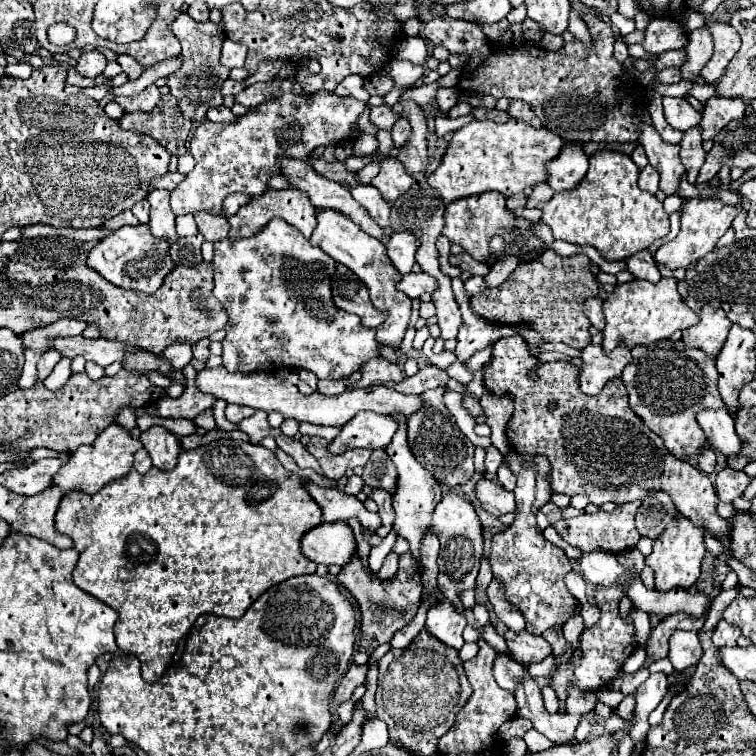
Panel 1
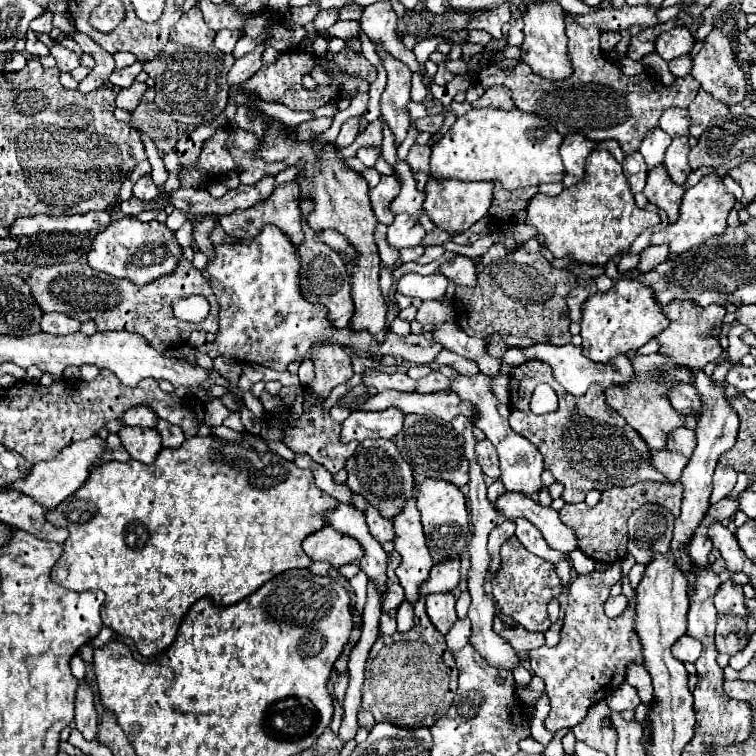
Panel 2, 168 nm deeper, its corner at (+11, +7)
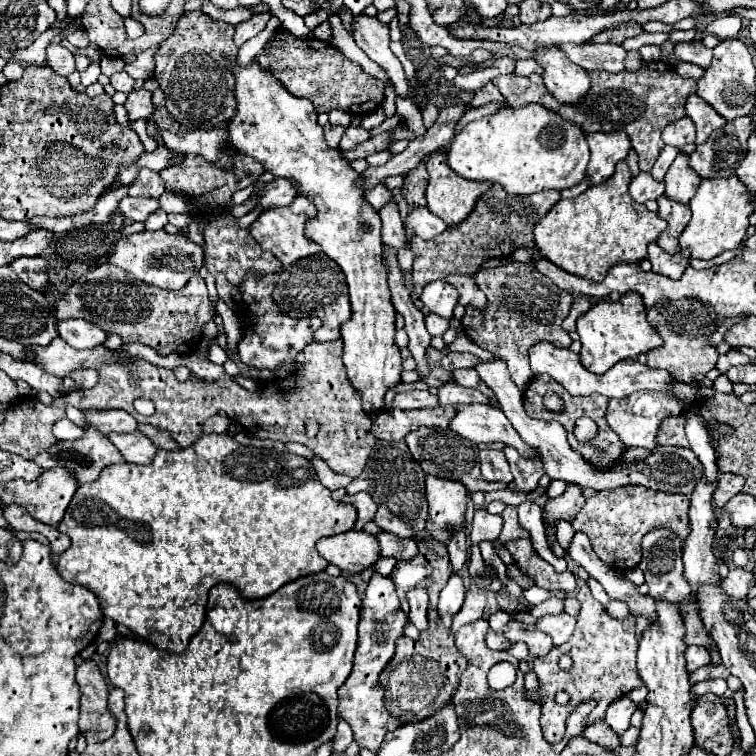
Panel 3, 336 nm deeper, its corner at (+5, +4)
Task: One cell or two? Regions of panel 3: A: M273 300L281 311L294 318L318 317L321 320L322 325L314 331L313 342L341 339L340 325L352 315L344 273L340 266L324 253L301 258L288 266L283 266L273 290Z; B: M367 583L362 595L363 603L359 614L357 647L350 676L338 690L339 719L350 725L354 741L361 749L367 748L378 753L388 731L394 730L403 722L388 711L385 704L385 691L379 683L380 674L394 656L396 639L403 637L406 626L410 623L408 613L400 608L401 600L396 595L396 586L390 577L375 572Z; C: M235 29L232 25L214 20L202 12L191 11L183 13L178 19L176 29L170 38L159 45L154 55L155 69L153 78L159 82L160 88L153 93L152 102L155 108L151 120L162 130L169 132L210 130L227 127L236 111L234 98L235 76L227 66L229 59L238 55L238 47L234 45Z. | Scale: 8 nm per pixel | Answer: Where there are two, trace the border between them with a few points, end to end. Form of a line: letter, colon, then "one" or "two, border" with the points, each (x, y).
A: one
B: one
C: two, border (159, 89), (164, 93), (165, 107), (179, 123), (181, 130)

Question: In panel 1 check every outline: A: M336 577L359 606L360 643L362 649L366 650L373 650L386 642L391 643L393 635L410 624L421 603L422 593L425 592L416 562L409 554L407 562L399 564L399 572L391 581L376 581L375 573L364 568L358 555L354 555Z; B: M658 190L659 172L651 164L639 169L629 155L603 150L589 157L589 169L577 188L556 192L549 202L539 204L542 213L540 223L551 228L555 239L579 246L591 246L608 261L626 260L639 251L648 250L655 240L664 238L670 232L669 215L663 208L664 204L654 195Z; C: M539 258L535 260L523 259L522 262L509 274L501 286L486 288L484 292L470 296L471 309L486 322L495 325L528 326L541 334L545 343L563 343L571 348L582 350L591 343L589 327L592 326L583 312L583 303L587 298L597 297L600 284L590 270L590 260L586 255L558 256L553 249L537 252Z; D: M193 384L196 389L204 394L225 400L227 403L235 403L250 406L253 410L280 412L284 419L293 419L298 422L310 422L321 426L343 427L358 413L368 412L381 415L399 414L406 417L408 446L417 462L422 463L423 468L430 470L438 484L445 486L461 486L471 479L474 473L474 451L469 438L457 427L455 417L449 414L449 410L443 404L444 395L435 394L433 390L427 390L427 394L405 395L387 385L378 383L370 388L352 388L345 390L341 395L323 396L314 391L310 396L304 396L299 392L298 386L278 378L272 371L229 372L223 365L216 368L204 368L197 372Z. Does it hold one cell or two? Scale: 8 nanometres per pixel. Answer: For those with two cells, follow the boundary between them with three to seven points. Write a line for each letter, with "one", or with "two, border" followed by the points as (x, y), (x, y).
A: one
B: two, border (640, 169), (637, 184), (653, 195)
C: one
D: two, border (419, 395), (422, 397), (423, 402), (421, 407), (406, 418)

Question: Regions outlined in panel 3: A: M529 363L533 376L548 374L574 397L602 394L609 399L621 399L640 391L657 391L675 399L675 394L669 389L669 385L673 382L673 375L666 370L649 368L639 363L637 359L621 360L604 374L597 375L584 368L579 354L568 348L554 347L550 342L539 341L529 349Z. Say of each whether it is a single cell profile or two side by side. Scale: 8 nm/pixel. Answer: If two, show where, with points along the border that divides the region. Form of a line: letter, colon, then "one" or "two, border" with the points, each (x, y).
A: one

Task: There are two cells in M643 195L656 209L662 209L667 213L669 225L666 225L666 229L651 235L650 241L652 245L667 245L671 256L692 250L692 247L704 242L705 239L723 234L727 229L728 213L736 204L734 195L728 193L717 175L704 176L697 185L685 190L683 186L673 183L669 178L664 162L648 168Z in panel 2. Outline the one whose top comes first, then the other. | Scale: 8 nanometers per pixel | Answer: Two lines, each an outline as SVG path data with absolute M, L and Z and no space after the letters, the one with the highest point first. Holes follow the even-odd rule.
M664 162L648 168L643 195L648 198L649 203L654 204L656 209L662 209L667 213L669 223L676 222L684 193L684 187L673 183L669 178Z
M717 175L704 176L697 185L685 190L684 196L679 205L679 215L675 223L666 225L666 229L651 235L652 245L667 245L671 256L682 254L692 247L704 242L705 239L712 238L718 234L723 234L727 229L726 218L728 213L736 204L736 199L732 193L728 193Z

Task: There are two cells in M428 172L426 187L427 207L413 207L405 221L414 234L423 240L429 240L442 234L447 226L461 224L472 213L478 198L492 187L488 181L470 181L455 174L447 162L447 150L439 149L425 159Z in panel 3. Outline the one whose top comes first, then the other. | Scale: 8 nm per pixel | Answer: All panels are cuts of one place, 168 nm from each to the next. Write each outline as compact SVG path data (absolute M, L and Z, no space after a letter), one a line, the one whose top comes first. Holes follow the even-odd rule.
M439 149L429 154L429 157L425 159L425 165L428 172L428 185L425 192L427 207L444 220L447 226L461 224L472 213L478 198L492 187L491 182L470 181L455 174L447 162L446 149Z
M413 207L405 221L414 234L423 240L429 240L442 234L446 230L446 223L428 207Z

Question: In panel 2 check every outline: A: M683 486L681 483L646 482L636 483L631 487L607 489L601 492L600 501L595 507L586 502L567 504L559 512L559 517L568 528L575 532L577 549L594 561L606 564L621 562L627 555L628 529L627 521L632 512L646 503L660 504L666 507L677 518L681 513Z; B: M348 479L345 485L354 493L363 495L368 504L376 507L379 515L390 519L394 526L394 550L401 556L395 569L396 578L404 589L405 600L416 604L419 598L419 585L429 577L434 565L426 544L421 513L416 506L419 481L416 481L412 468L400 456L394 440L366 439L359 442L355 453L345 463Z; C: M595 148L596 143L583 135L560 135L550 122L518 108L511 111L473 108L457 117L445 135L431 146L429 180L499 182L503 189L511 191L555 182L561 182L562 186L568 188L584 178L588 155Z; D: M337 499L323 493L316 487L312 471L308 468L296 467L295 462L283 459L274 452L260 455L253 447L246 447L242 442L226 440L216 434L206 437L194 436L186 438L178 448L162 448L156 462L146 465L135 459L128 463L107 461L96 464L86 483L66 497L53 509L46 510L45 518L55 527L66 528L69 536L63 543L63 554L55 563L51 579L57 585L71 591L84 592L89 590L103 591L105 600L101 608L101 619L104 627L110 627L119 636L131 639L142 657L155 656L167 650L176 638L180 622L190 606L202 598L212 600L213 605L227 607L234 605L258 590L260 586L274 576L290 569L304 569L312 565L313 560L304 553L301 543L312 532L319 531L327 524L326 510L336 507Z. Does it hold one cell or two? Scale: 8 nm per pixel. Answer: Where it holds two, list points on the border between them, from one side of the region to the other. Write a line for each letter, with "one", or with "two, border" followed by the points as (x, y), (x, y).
A: one
B: two, border (416, 481), (411, 495), (403, 502), (392, 519)
C: two, border (563, 136), (558, 147), (558, 153), (564, 169), (561, 182)
D: one

